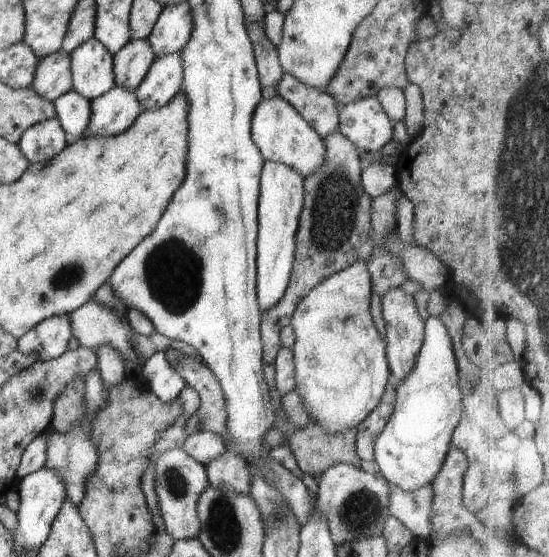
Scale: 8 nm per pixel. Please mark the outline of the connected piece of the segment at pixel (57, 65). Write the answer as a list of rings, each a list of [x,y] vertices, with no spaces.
[[[60,50],[41,58],[31,88],[51,102],[71,92],[73,73],[70,54]]]

